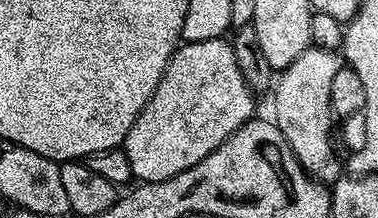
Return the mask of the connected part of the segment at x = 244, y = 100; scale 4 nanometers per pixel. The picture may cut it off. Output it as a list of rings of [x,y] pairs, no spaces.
[[[227,39],[207,40],[206,42],[184,42],[177,47],[170,58],[150,102],[138,114],[134,126],[130,126],[130,134],[126,134],[123,142],[126,158],[130,158],[130,170],[137,181],[149,184],[162,182],[166,178],[174,178],[174,174],[182,174],[182,170],[190,170],[206,154],[218,150],[238,126],[253,119],[256,108],[254,93],[244,81],[242,70],[238,70],[238,58],[234,58],[234,50]]]

